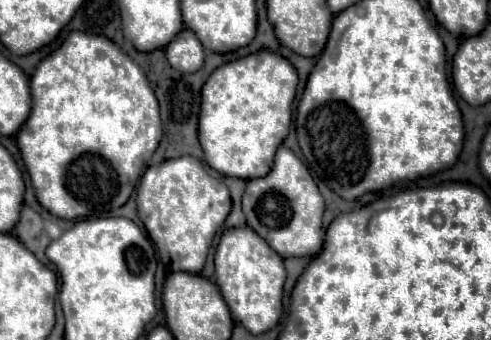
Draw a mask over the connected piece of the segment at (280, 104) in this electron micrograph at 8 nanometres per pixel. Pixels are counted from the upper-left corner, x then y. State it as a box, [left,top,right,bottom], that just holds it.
[199,49,297,177]

